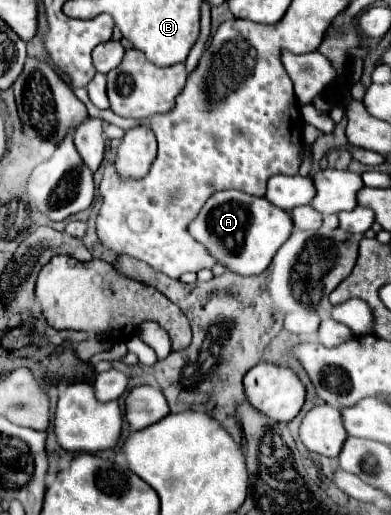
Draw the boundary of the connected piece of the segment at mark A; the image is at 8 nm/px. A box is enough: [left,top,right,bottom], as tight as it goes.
[190,191,292,275]

